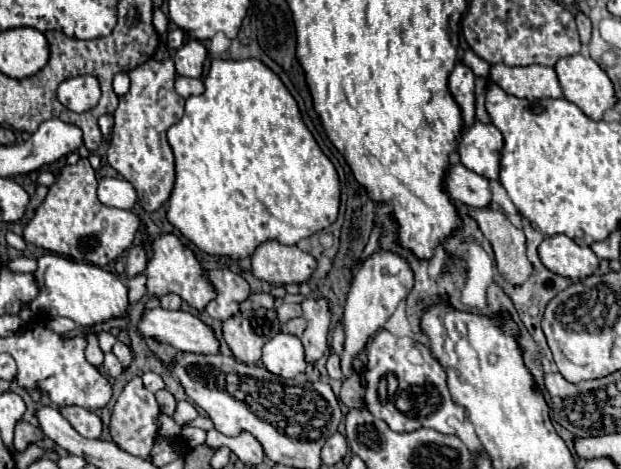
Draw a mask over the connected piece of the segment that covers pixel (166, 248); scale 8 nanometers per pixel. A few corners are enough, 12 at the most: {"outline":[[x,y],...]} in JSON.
{"outline":[[161,235],[147,291],[177,293],[195,309],[215,297],[193,251]]}

